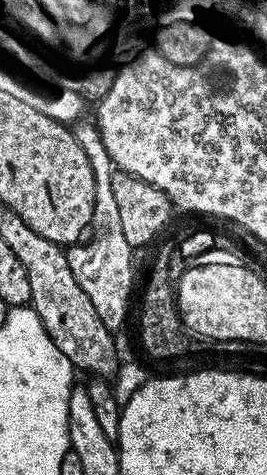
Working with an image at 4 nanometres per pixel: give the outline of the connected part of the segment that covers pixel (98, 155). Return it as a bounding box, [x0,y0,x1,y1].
[66,123,135,333]

